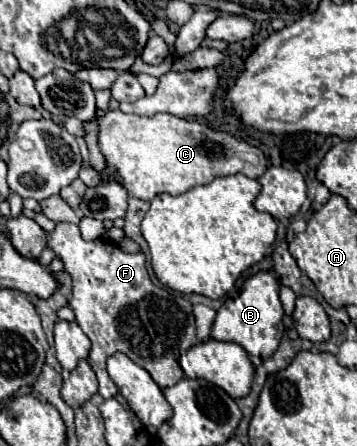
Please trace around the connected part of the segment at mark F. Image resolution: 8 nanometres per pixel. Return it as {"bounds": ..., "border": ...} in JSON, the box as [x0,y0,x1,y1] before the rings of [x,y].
{"bounds":[48,223,196,399],"border":[[[58,223],[54,233],[48,233],[48,245],[64,261],[64,269],[72,275],[74,297],[70,305],[80,329],[92,341],[88,363],[98,377],[98,393],[104,399],[118,395],[118,387],[106,373],[106,357],[116,351],[128,355],[136,365],[144,367],[160,389],[184,379],[178,359],[196,345],[192,305],[180,297],[182,293],[158,287],[150,281],[142,251],[124,253],[118,245],[106,239],[84,241],[78,225],[74,223]]]}

